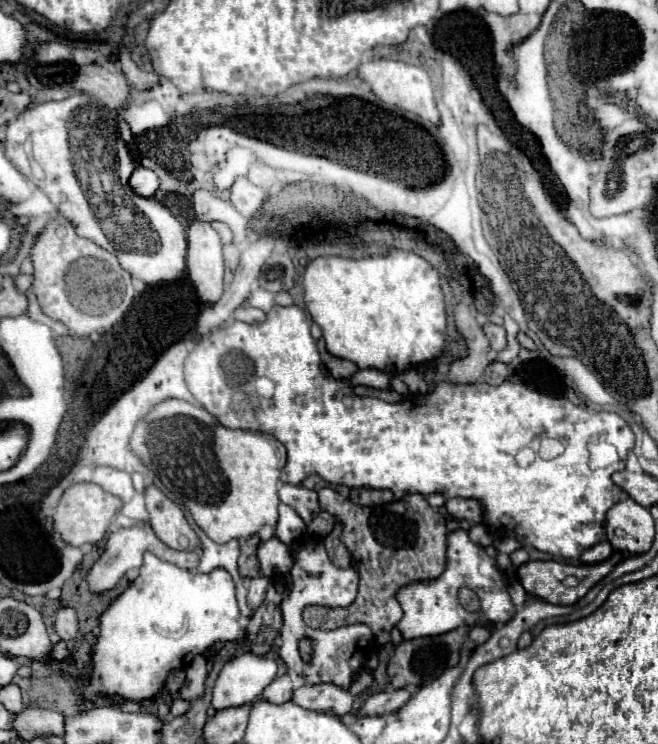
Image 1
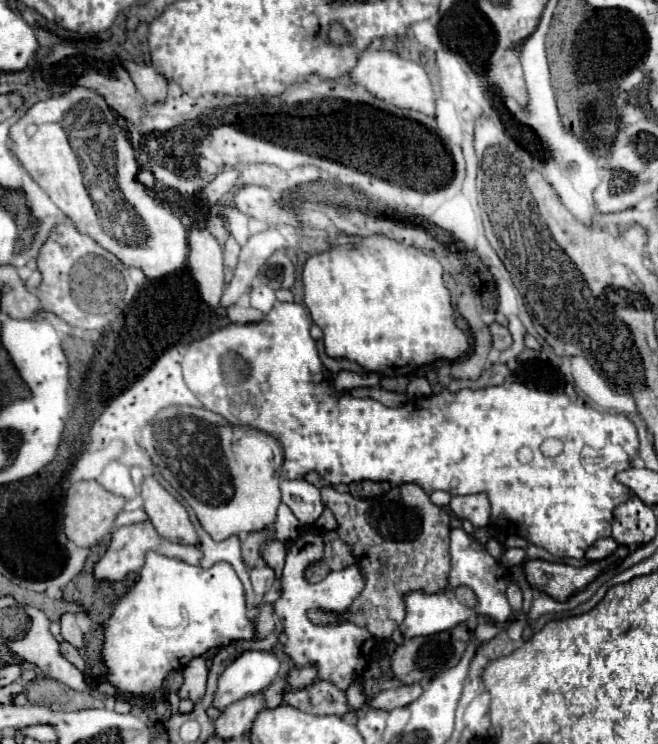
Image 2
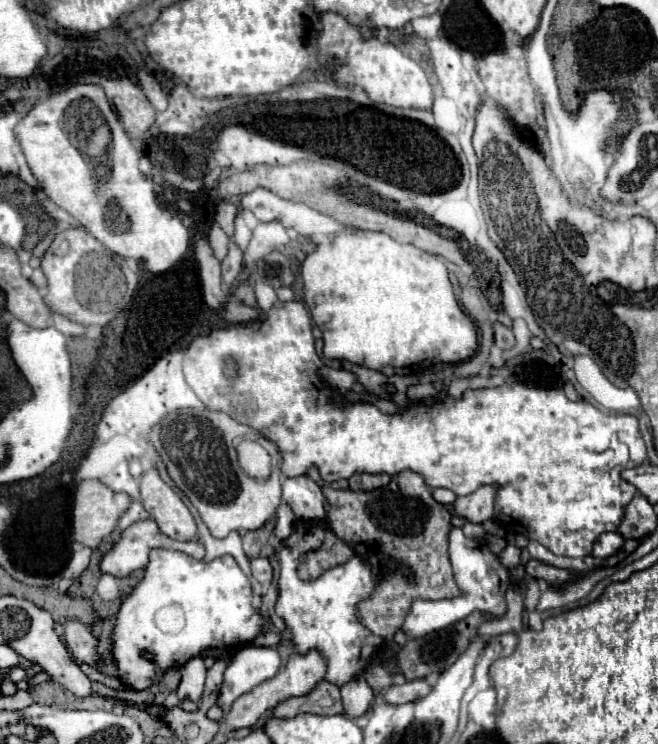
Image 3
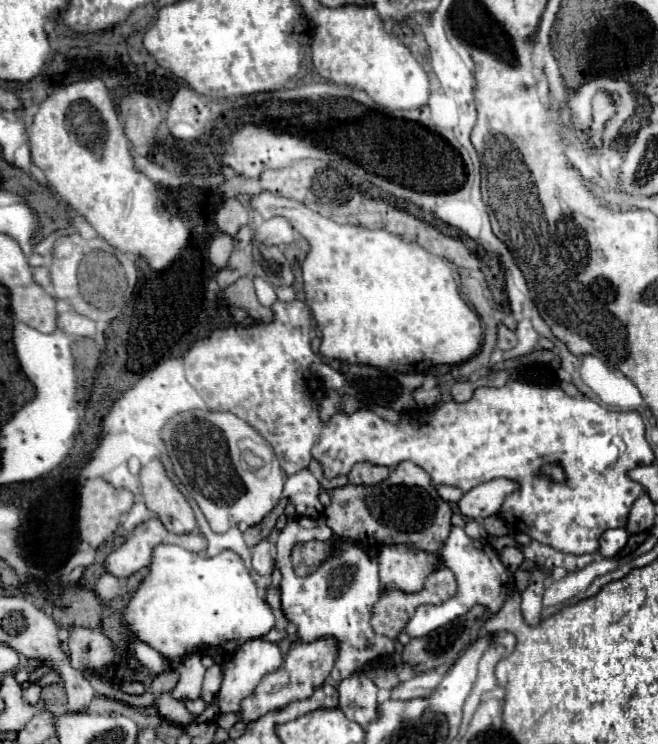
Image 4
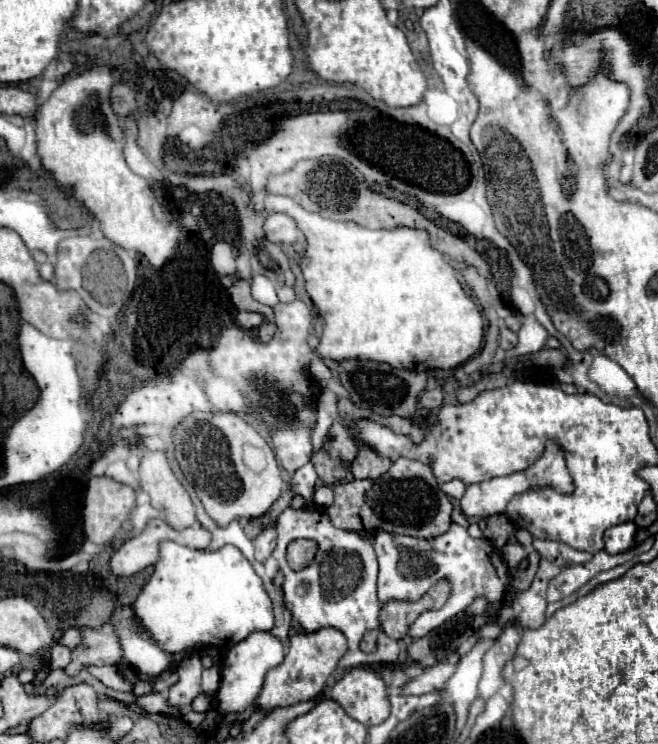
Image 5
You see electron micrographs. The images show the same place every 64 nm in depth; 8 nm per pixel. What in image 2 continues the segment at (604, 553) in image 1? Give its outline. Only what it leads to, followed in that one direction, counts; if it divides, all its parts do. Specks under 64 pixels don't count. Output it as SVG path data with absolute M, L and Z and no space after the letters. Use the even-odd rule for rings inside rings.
M612 538L596 540L596 544L586 552L586 560L590 560L590 562L594 562L594 560L602 560L602 558L610 556L616 548L618 548L618 542L612 540Z

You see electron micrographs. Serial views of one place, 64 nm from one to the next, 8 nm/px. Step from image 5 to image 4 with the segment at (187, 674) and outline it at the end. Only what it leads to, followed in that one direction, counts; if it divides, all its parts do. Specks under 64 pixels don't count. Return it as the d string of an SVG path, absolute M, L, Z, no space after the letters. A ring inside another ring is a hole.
M190 654L182 666L180 666L180 682L176 684L176 688L172 690L172 698L180 700L180 702L188 702L188 700L196 700L200 698L200 690L202 690L202 676L204 676L204 666L200 662L198 654Z

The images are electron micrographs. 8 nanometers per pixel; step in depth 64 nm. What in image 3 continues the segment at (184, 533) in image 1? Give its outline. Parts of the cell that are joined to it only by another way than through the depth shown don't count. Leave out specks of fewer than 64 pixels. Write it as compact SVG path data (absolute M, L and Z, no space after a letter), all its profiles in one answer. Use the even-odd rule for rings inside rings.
M156 468L142 474L142 504L158 522L160 530L176 540L196 538L196 522L182 498L160 478Z

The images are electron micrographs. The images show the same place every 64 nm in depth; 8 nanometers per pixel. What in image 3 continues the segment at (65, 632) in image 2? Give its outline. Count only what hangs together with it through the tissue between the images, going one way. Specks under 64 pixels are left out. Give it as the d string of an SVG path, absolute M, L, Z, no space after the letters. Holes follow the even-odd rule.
M68 620L64 624L64 638L66 638L66 646L72 654L72 660L80 666L80 664L90 664L96 666L100 662L100 652L98 652L98 638L86 628L82 626L78 620Z

